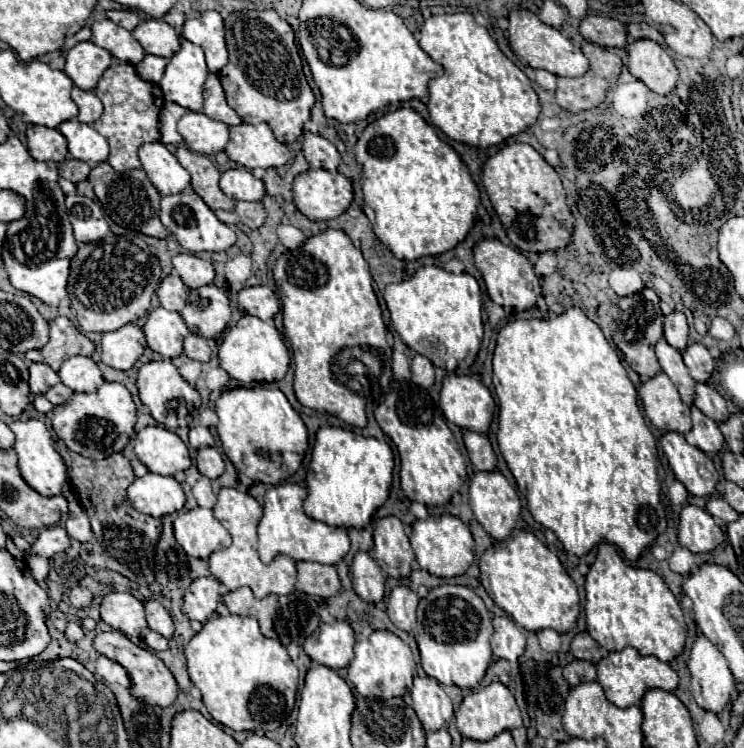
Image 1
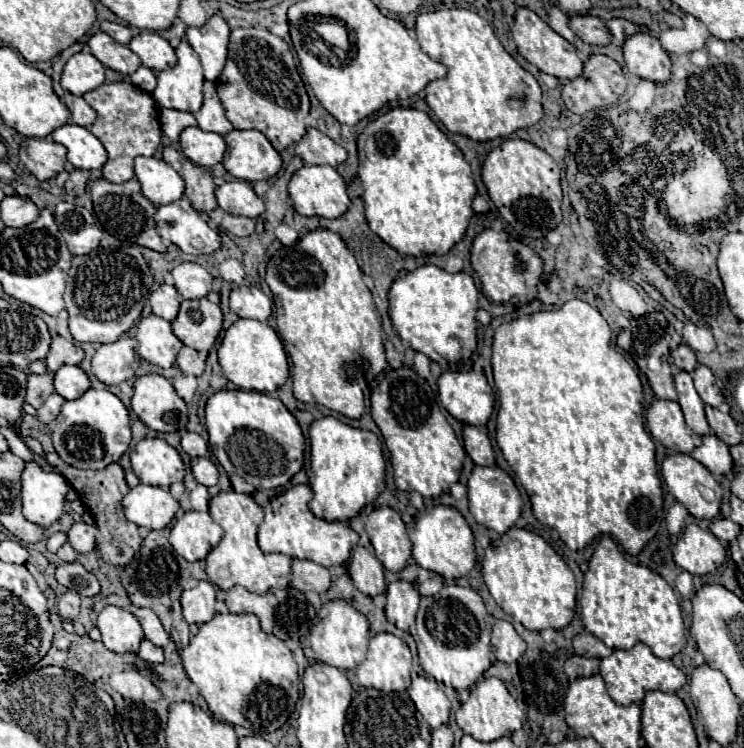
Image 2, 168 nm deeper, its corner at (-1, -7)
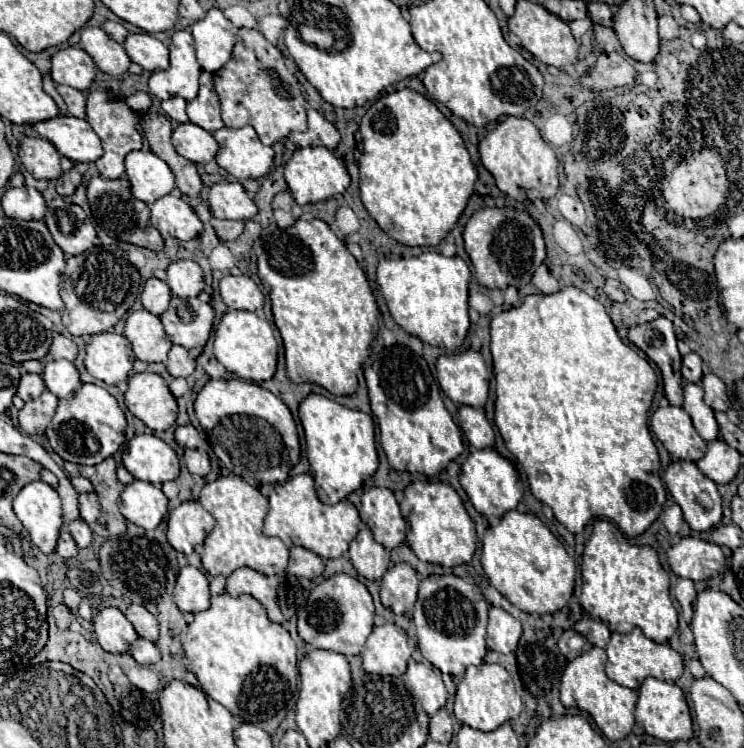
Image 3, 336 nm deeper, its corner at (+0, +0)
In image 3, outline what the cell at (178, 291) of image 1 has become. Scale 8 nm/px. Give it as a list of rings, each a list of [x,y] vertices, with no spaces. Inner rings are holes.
[[[153,277],[145,283],[143,293],[141,293],[141,303],[149,313],[161,317],[167,311],[169,301],[171,301],[171,289],[165,281]]]

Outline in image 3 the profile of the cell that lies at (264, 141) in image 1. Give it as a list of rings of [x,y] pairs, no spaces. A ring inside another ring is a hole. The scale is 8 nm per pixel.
[[[223,127],[215,131],[213,137],[219,143],[215,161],[237,179],[259,179],[271,169],[275,151],[259,141],[253,127]]]

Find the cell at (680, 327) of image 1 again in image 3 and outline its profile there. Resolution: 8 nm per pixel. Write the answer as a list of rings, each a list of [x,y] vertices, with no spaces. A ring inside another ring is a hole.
[[[687,353],[683,355],[683,365],[681,365],[681,373],[685,377],[685,381],[691,383],[699,383],[703,377],[703,361],[697,353]]]

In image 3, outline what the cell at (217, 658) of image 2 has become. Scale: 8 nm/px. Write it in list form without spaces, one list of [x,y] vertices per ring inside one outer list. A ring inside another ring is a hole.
[[[223,593],[213,597],[209,609],[195,613],[183,649],[205,695],[245,723],[277,715],[297,687],[295,641],[281,625],[267,619],[263,605],[251,595],[231,597]]]

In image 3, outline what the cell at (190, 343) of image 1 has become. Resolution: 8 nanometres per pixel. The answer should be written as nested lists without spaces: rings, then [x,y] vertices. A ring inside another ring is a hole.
[[[173,345],[165,365],[173,377],[189,377],[195,371],[195,357],[189,353],[189,349]]]

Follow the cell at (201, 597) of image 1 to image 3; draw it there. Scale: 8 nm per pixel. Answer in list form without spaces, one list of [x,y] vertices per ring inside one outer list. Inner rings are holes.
[[[183,567],[175,583],[175,603],[183,613],[199,613],[211,605],[209,581],[197,567]]]

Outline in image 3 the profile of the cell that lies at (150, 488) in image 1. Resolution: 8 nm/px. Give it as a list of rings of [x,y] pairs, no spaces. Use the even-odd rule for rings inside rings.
[[[133,481],[121,493],[121,513],[143,529],[155,529],[165,517],[167,507],[169,501],[161,487],[147,481]]]

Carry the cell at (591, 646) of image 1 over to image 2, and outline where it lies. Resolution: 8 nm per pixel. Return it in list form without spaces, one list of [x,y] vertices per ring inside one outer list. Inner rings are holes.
[[[582,632],[574,638],[574,652],[586,658],[606,658],[612,654],[612,650],[608,646],[604,646],[604,642],[600,642],[600,638]]]

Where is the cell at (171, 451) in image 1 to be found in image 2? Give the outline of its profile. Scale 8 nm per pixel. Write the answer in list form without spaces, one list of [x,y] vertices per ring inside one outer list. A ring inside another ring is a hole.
[[[144,438],[130,452],[134,474],[142,484],[168,488],[174,482],[182,482],[186,468],[180,454],[160,438]]]

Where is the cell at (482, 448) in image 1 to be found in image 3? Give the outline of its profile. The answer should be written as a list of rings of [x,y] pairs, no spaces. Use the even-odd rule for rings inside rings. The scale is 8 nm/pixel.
[[[461,405],[459,407],[459,425],[461,425],[467,441],[475,449],[491,449],[493,447],[495,433],[493,433],[491,425],[487,423],[483,411]]]

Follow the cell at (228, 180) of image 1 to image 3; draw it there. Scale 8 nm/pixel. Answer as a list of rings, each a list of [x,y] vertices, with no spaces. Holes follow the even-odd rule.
[[[223,181],[211,185],[207,189],[207,199],[211,213],[219,219],[251,219],[257,213],[255,201],[239,181]]]

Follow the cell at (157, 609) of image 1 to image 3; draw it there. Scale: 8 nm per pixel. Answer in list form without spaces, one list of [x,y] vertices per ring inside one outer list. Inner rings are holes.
[[[129,605],[125,611],[127,619],[133,623],[135,631],[143,637],[143,639],[151,639],[153,643],[159,639],[159,623],[157,619],[143,607],[143,605]]]

